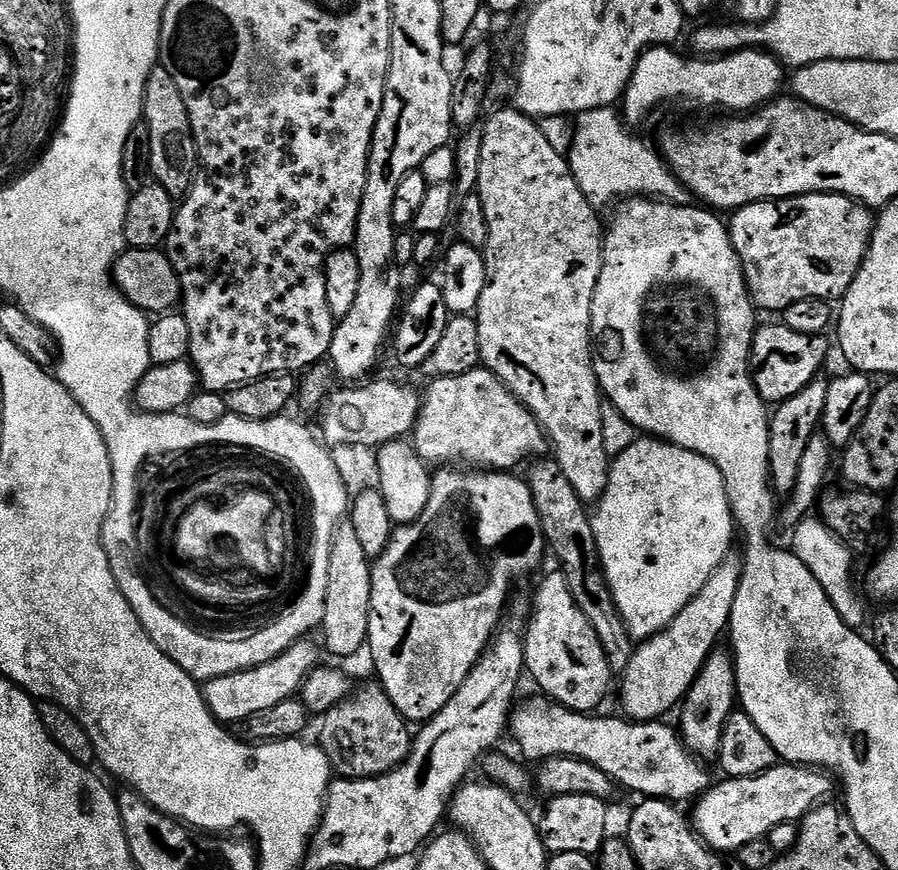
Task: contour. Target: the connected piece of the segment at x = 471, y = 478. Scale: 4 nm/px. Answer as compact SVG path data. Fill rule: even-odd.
M452 466L437 471L432 478L432 489L430 490L430 502L426 502L426 510L414 522L402 524L392 529L392 537L382 550L382 554L375 557L372 565L372 609L370 610L370 626L368 627L367 651L372 651L372 664L376 667L378 683L384 687L384 693L394 702L394 706L404 715L409 722L427 722L454 698L458 686L466 682L470 670L480 661L480 656L488 649L492 637L496 635L500 615L503 617L504 603L512 592L512 583L519 576L532 572L544 560L546 556L546 545L544 542L544 531L540 528L538 510L534 506L532 491L527 483L520 480L508 470L476 470L480 472L455 472Z

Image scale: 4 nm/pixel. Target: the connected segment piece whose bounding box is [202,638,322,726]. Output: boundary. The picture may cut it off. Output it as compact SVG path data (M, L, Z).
M312 638L294 642L278 658L270 662L262 662L262 666L254 666L246 670L238 670L234 674L226 674L222 678L203 681L202 691L206 706L215 720L230 726L234 722L242 722L242 718L250 718L250 714L258 714L261 710L270 710L270 706L278 706L278 702L293 699L304 686L304 680L321 663L322 648Z

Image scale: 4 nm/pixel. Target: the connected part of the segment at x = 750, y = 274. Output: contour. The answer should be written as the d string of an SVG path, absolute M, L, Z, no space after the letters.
M809 192L807 196L789 196L787 200L759 200L753 204L747 204L745 208L735 209L731 213L730 231L732 233L732 245L740 259L740 265L744 271L744 281L748 287L748 295L752 297L752 303L757 309L765 308L768 312L783 313L786 306L794 302L802 302L802 298L818 298L819 300L839 301L850 290L850 282L858 274L864 257L868 255L868 243L872 240L872 225L874 216L859 200L852 200L849 196L837 196L830 192Z

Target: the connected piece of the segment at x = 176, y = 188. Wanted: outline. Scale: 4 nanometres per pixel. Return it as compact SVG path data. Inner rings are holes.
M159 66L152 69L144 87L142 123L150 130L151 179L166 186L174 198L183 198L196 180L196 138L192 134L190 114L186 114L186 102L182 102L182 94L174 78L170 78L170 70Z

